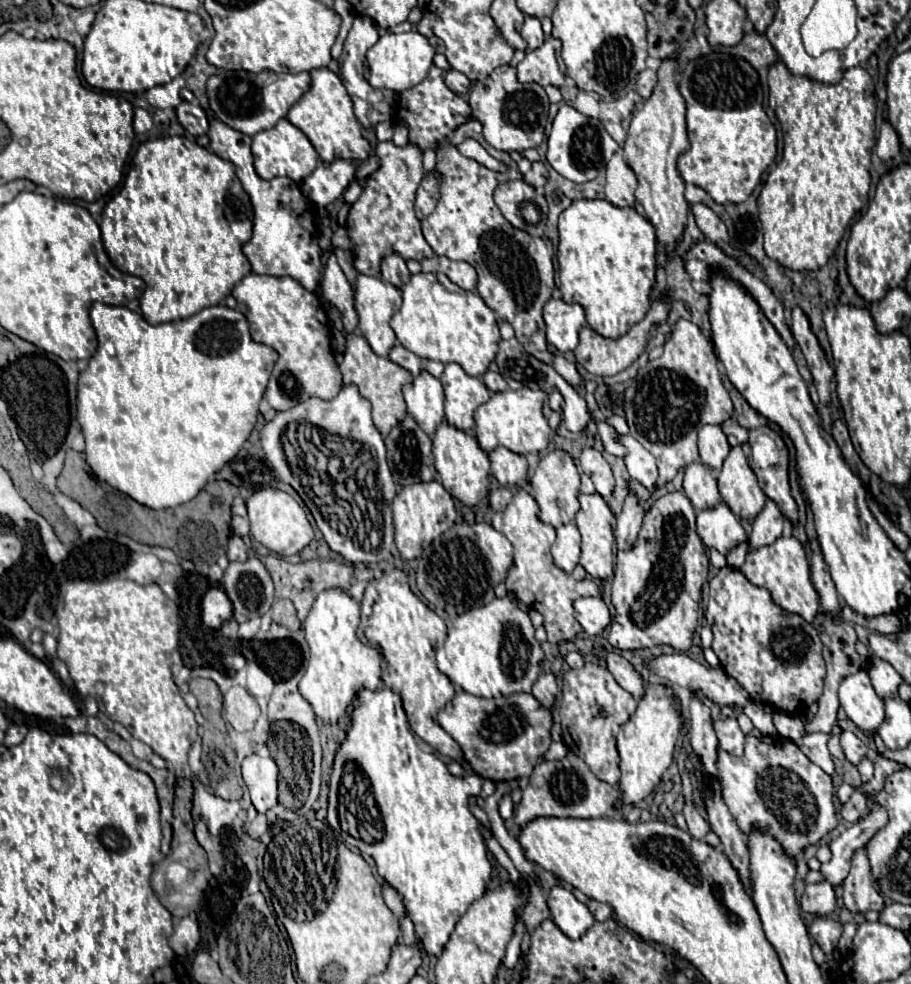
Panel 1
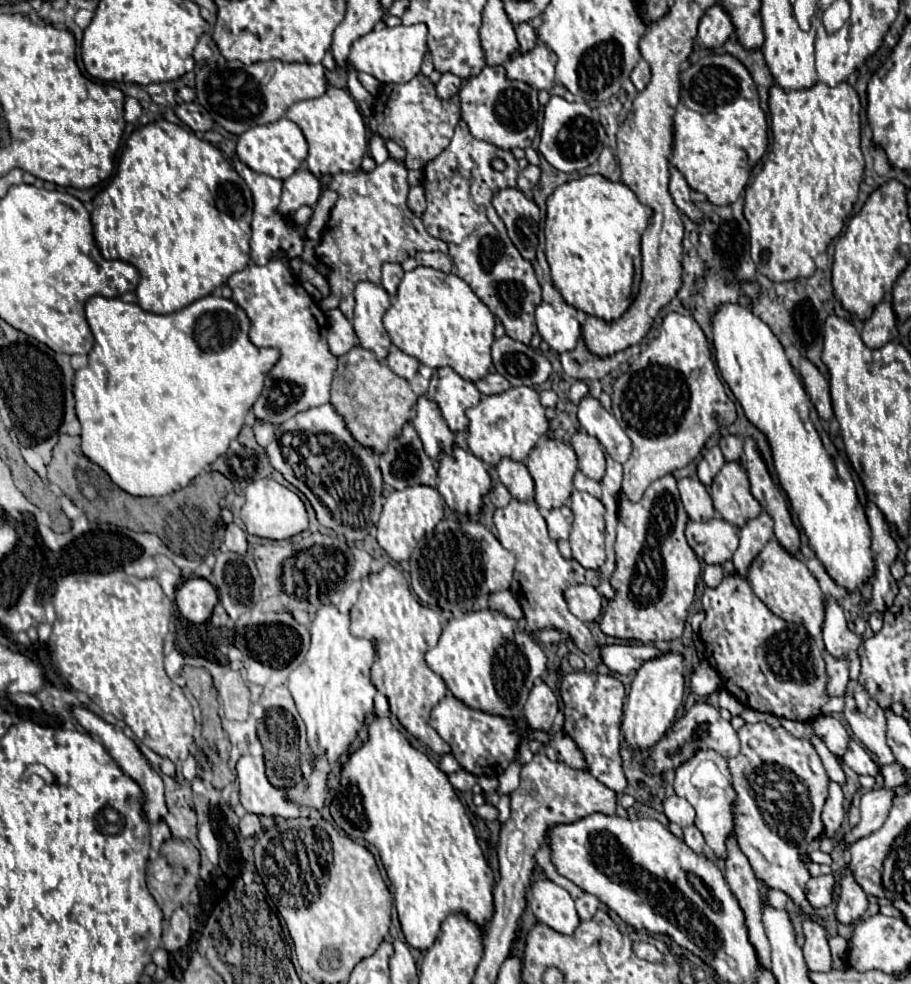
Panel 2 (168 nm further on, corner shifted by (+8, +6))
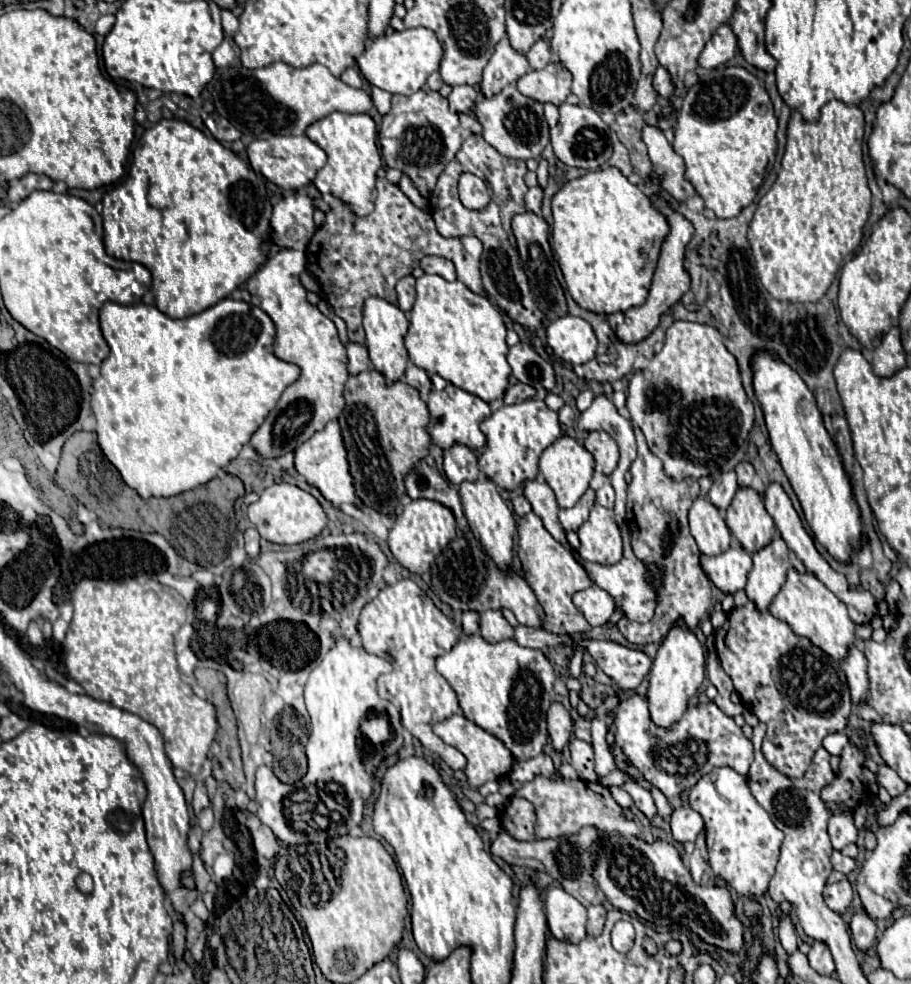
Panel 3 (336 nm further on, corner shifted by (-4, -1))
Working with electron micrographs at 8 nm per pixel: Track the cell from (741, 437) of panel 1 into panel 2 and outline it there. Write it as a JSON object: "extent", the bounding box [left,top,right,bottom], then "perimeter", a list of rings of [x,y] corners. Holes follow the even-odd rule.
{"extent":[719,435,743,461],"perimeter":[[[723,435],[719,439],[719,447],[727,461],[739,461],[743,453],[743,441],[739,435]]]}

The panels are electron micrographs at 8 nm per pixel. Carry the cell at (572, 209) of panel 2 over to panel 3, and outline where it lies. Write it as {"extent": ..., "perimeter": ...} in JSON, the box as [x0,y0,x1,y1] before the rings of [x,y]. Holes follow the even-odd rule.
{"extent":[551,168,669,314],"perimeter":[[[619,168],[587,172],[567,182],[551,202],[553,250],[573,300],[595,314],[625,312],[645,302],[661,244],[669,234],[665,216]]]}

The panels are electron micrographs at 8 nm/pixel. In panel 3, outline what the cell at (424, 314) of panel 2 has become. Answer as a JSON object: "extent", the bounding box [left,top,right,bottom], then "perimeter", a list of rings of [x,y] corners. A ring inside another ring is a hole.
{"extent":[405,276,509,402],"perimeter":[[[441,276],[417,278],[417,298],[405,336],[409,358],[427,374],[439,374],[453,386],[479,396],[485,402],[503,398],[509,386],[505,324],[497,306],[485,296],[473,294],[463,282],[447,282]]]}

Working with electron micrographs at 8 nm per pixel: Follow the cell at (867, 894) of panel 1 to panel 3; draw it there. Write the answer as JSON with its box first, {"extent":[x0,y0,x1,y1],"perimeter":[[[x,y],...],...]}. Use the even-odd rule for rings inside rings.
{"extent":[851,912,877,952],"perimeter":[[[857,912],[853,918],[851,918],[851,938],[855,942],[855,946],[861,950],[861,952],[867,952],[873,944],[875,944],[875,938],[877,938],[877,926],[875,922],[867,916],[867,912]]]}

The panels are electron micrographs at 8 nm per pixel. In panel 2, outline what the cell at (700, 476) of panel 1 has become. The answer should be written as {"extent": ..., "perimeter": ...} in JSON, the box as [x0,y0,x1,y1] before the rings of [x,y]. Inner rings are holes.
{"extent":[677,477,715,521],"perimeter":[[[683,477],[677,481],[683,507],[693,521],[707,521],[715,515],[709,489],[697,477]]]}

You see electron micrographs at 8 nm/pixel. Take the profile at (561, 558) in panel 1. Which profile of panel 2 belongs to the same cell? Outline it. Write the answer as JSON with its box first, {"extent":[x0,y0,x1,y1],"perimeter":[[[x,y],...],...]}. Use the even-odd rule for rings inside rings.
{"extent":[545,505,573,543],"perimeter":[[[567,505],[559,507],[559,509],[551,509],[545,513],[545,521],[549,527],[549,537],[557,543],[557,541],[567,541],[569,533],[571,533],[571,525],[573,525],[573,513]]]}

